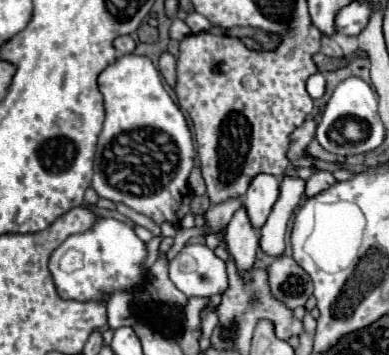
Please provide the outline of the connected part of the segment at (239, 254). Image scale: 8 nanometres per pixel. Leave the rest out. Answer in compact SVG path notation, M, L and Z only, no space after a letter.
M239 209L233 215L233 219L231 219L231 223L227 225L227 231L225 231L225 241L227 241L229 253L235 259L239 275L249 273L253 269L253 263L255 263L259 239L257 239L257 231L249 223L245 209Z

